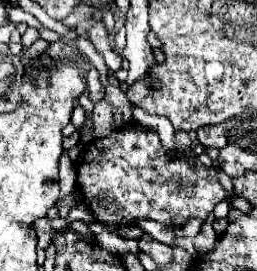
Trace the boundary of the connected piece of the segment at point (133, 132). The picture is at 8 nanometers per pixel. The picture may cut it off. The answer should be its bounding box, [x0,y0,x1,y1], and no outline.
[55,124,231,232]

